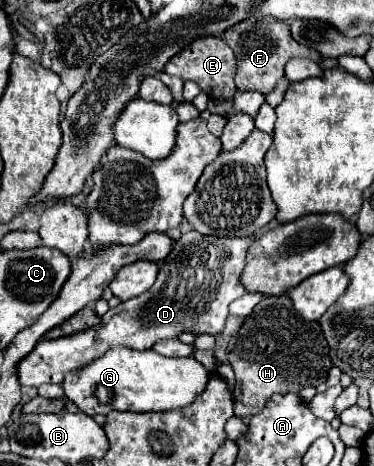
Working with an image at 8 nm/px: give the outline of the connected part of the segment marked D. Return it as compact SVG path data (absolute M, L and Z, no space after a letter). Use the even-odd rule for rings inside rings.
M195 230L185 232L173 244L171 254L159 264L159 276L151 290L147 290L141 298L133 298L111 308L103 316L101 324L91 330L81 330L79 334L63 336L59 340L39 340L37 346L17 364L19 384L61 384L69 370L89 364L113 346L145 350L151 348L159 338L177 338L181 332L219 334L229 314L227 306L245 294L239 276L245 268L245 256L253 240L253 236L215 238L203 236ZM139 304L145 304L145 308Z

